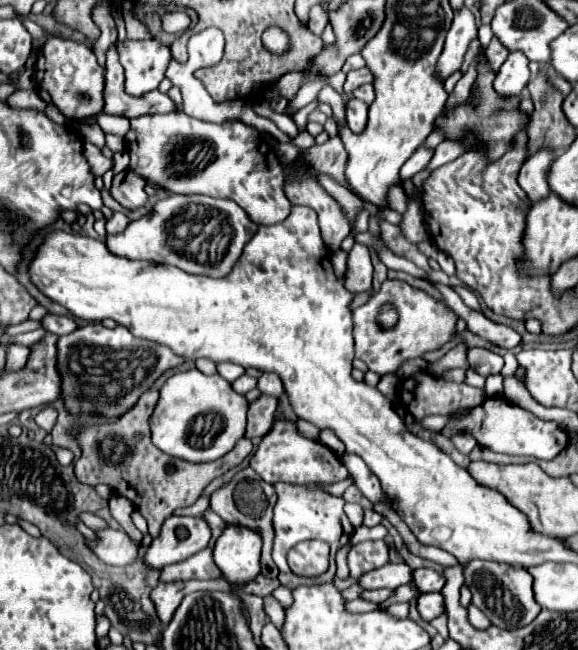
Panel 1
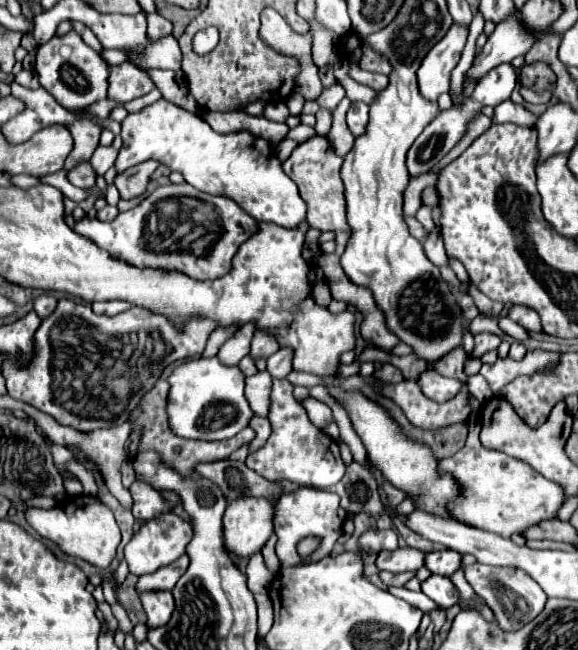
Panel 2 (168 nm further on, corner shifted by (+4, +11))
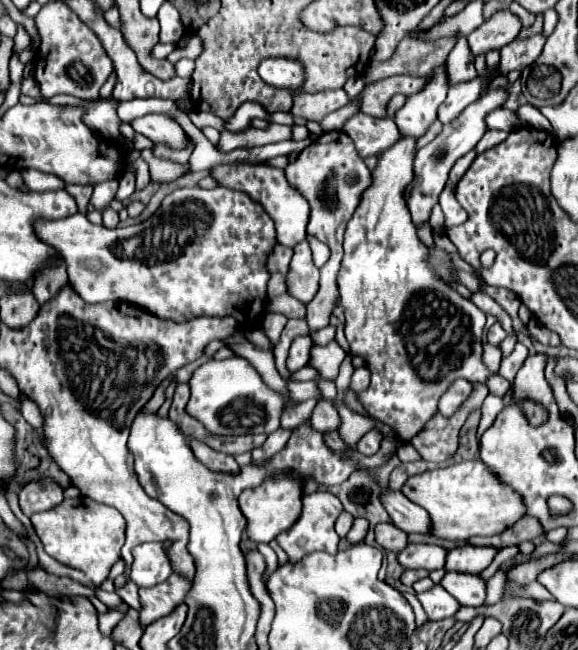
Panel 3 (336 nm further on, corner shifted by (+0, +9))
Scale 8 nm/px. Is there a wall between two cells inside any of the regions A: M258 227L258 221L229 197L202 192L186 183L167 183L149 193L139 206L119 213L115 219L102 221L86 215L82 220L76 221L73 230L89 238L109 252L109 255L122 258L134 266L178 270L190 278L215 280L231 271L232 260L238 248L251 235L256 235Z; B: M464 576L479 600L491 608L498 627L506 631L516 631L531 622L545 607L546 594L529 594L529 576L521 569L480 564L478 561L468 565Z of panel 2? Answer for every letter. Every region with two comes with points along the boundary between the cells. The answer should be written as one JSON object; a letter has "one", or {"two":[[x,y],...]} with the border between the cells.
{"A":"one","B":"one"}

